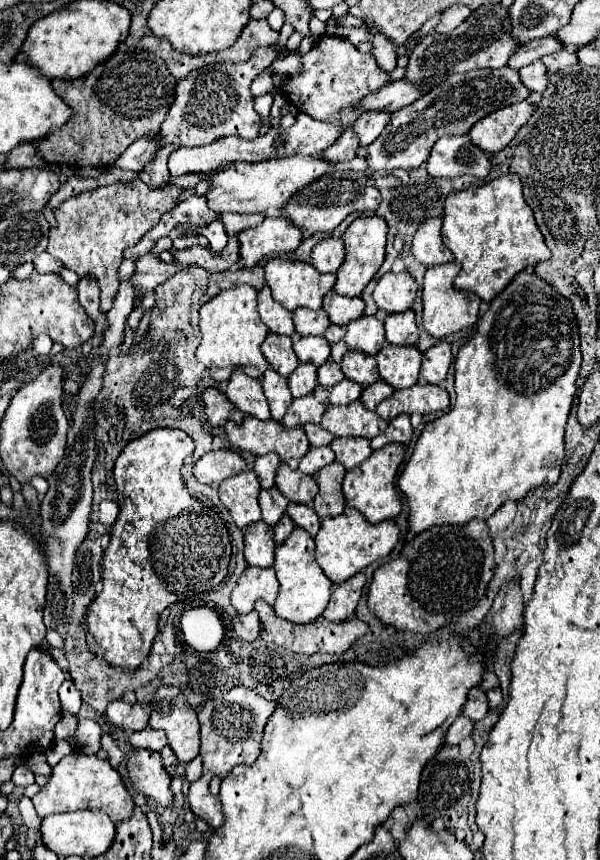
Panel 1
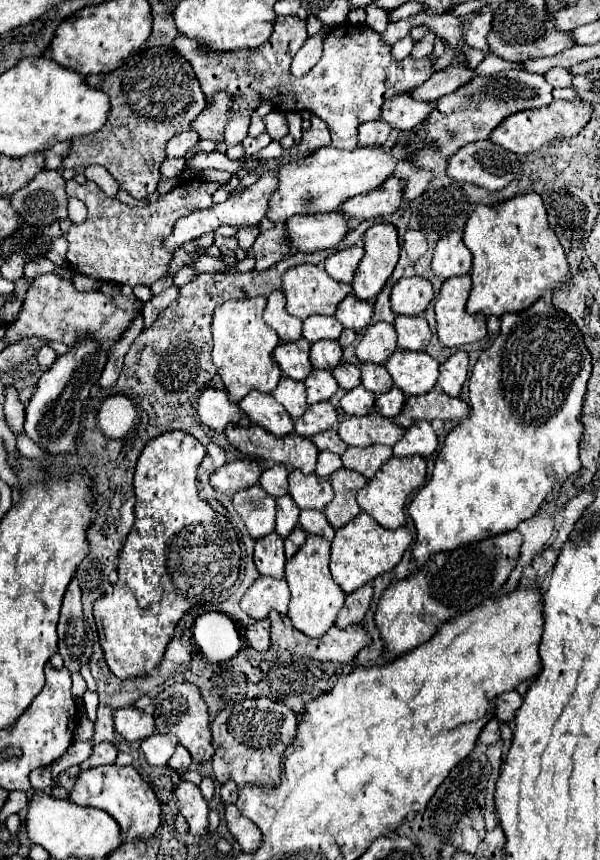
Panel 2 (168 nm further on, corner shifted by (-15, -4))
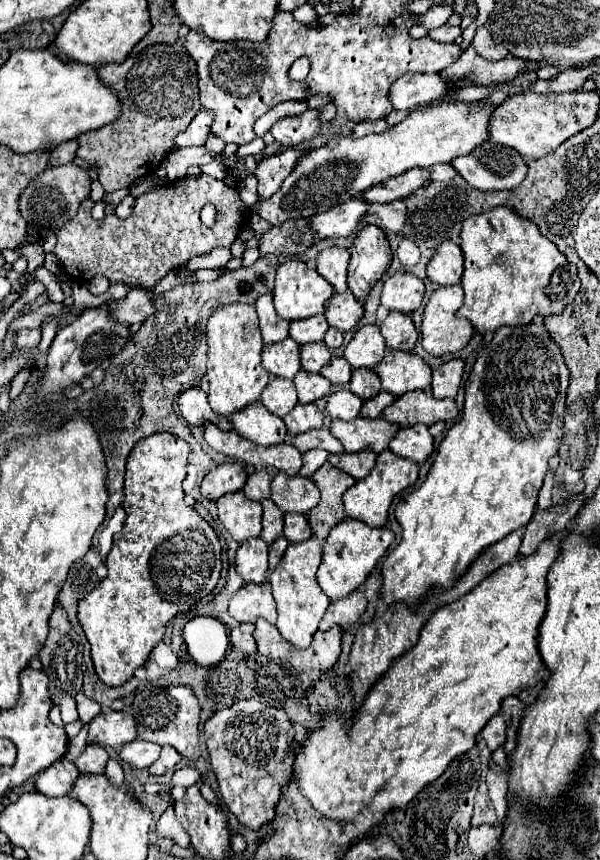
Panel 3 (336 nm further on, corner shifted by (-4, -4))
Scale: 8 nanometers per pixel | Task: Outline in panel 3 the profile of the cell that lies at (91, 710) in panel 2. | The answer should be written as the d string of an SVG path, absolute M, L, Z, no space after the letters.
M84 724L82 730L73 739L70 739L69 746L67 745L67 750L65 757L71 761L75 762L77 757L83 752L87 742L88 735L88 724Z

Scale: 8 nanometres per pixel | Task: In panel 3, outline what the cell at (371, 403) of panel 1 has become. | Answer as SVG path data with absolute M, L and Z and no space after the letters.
M381 391L377 397L367 399L367 401L363 403L363 407L361 407L361 415L363 415L363 417L371 417L371 419L375 419L375 417L379 417L379 415L383 413L383 409L385 409L387 405L391 405L393 401L395 401L395 397L393 397L391 393Z

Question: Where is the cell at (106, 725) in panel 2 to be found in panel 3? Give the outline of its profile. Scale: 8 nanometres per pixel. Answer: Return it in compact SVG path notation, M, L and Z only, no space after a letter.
M79 692L76 696L77 709L79 709L79 719L83 723L89 723L95 715L101 713L101 705L91 701L91 699L85 699L85 695L82 692Z

